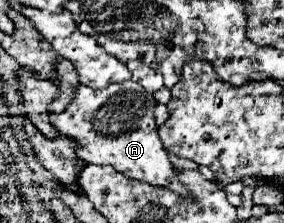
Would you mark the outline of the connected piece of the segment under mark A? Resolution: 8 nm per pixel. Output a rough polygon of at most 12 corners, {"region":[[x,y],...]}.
{"region":[[127,80],[79,86],[53,126],[87,164],[185,198],[155,126]]}

